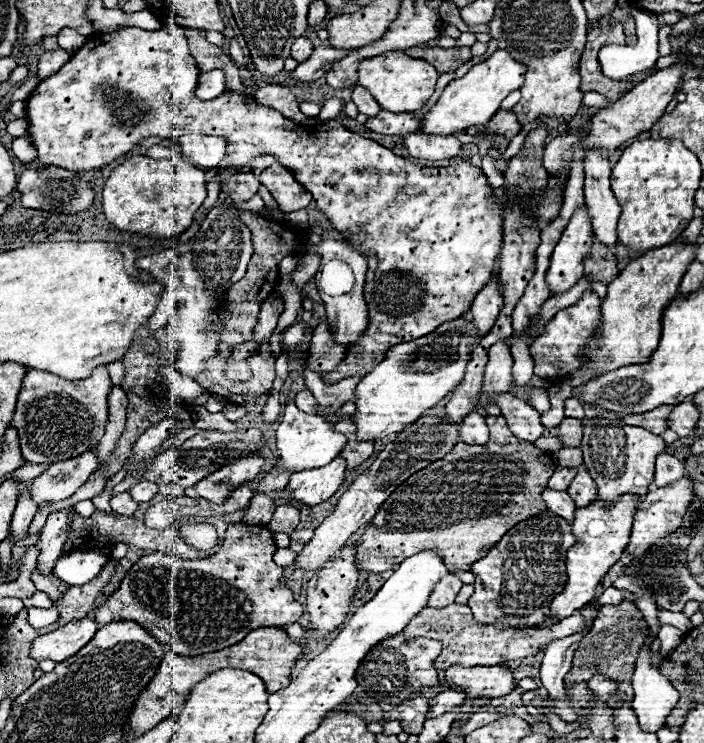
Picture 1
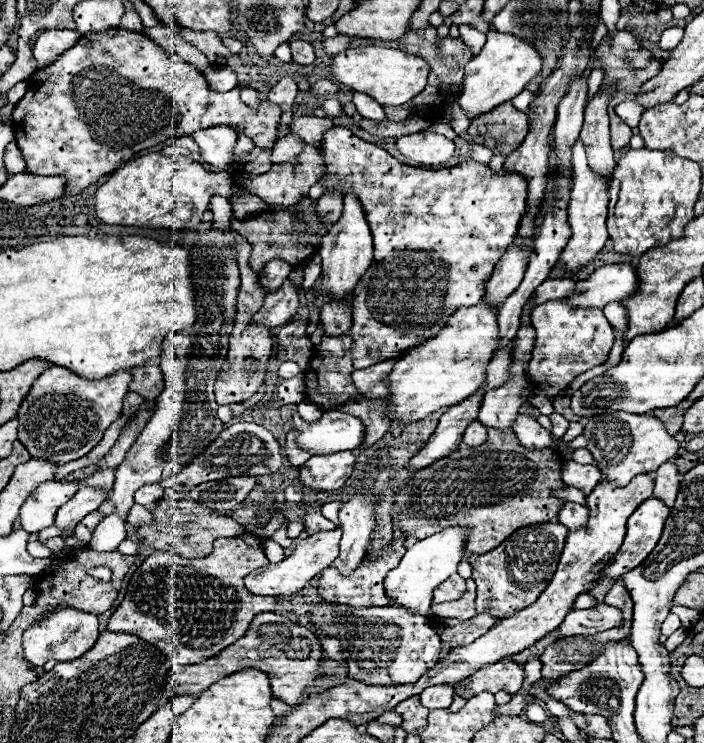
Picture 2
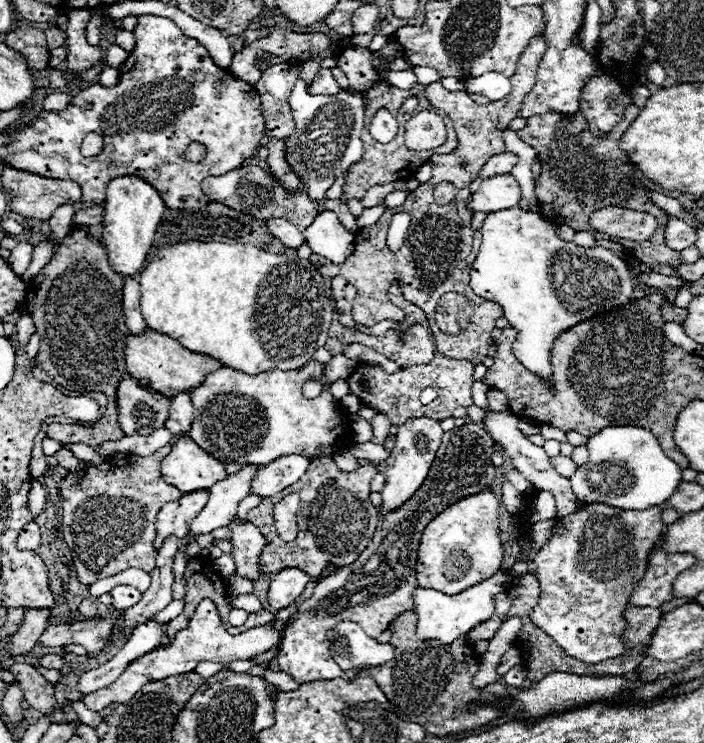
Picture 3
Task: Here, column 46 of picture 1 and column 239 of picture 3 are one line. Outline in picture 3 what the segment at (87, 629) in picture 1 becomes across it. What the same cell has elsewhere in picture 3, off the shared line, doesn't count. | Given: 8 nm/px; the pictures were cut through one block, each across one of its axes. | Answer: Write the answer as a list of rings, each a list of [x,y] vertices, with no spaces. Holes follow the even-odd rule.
[[[328,564],[328,566],[322,570],[322,576],[314,578],[314,580],[308,584],[308,588],[302,592],[302,596],[300,596],[298,600],[294,600],[294,604],[290,604],[290,606],[286,606],[286,608],[282,608],[282,610],[276,612],[274,622],[270,622],[270,624],[266,624],[266,626],[250,628],[248,632],[242,632],[242,634],[236,634],[236,636],[232,636],[232,634],[228,634],[228,632],[224,630],[224,624],[222,624],[222,620],[220,620],[220,614],[218,614],[214,602],[208,600],[208,598],[202,600],[202,602],[196,606],[194,616],[190,618],[188,626],[182,628],[182,630],[174,636],[174,640],[172,640],[168,646],[154,648],[152,652],[146,652],[146,656],[142,656],[142,658],[130,662],[128,668],[124,668],[122,676],[118,676],[118,680],[116,680],[114,684],[110,684],[110,686],[106,686],[106,688],[100,688],[98,692],[86,694],[86,696],[84,696],[84,706],[86,706],[88,710],[100,712],[100,710],[104,710],[106,706],[110,706],[112,702],[116,702],[116,704],[126,704],[126,702],[132,700],[132,696],[134,696],[136,692],[142,690],[144,684],[156,682],[156,680],[164,680],[164,678],[170,678],[170,676],[178,676],[178,674],[184,674],[184,672],[192,672],[194,666],[196,666],[198,662],[202,662],[202,660],[224,662],[224,664],[226,664],[226,662],[234,662],[234,660],[250,660],[250,658],[254,658],[254,656],[258,656],[258,654],[262,654],[262,652],[266,652],[266,650],[270,650],[270,648],[280,648],[280,640],[282,640],[284,628],[286,628],[286,624],[294,618],[294,614],[298,612],[300,604],[312,596],[316,584],[318,584],[322,578],[334,574],[336,570],[340,570],[340,568],[334,566],[334,564]]]

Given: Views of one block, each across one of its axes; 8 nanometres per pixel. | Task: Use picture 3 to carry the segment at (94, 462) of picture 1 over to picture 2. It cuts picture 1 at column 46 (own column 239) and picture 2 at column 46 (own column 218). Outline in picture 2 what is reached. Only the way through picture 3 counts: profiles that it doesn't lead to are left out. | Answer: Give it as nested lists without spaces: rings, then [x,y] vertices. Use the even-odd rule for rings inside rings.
[[[48,480],[44,484],[38,484],[20,508],[22,526],[30,534],[52,526],[58,508],[66,504],[78,492],[78,488],[80,488],[78,482],[64,480]]]

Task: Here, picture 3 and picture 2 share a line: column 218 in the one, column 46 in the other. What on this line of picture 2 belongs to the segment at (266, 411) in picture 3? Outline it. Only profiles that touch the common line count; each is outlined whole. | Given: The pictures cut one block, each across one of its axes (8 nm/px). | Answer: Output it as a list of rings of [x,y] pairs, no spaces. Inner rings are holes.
[[[50,366],[36,378],[18,410],[18,440],[38,460],[64,464],[86,456],[102,440],[106,428],[120,418],[130,380],[128,370],[118,370],[100,380],[86,380],[68,372],[68,368]]]

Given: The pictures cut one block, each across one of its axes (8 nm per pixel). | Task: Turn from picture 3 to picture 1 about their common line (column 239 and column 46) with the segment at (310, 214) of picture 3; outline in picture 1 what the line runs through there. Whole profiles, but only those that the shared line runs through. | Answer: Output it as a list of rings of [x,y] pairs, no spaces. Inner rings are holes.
[[[54,166],[40,168],[40,170],[24,170],[18,178],[16,188],[20,192],[20,202],[24,208],[44,208],[52,212],[78,214],[84,212],[94,202],[94,192],[90,190],[86,180],[82,180],[78,174]]]

